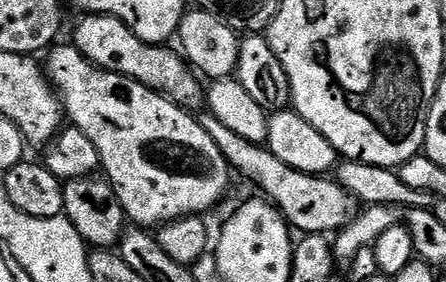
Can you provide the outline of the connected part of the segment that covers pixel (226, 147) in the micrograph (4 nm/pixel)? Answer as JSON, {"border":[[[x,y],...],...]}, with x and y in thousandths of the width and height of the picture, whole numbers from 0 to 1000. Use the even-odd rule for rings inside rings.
{"border":[[[466,390],[446,394],[439,418],[448,447],[457,447],[466,489],[493,518],[493,546],[502,546],[518,599],[554,624],[590,681],[581,684],[630,752],[652,812],[670,809],[677,830],[756,830],[803,766],[807,738],[796,699],[751,635],[655,603],[646,574],[628,574],[628,560],[619,560],[603,525],[556,504],[538,489],[538,475],[520,475],[520,461],[511,461],[511,447],[502,447],[502,433],[493,433]]]}

